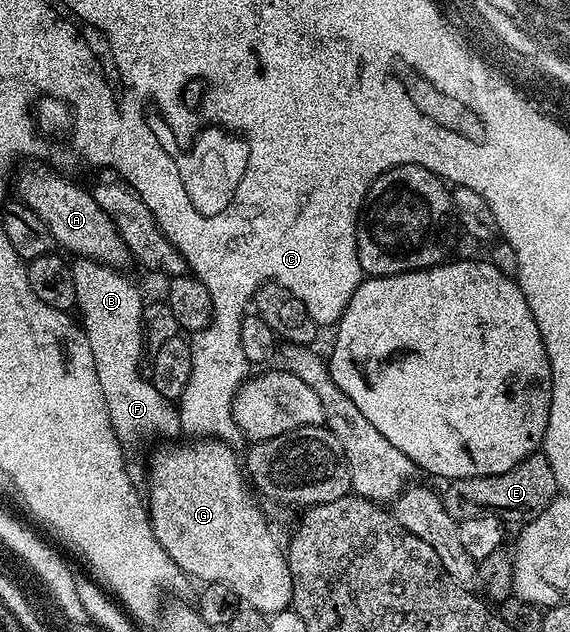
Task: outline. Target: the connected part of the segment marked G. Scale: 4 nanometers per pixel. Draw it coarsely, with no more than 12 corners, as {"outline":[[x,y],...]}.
{"outline":[[225,441],[149,457],[149,522],[190,578],[250,609],[293,604]]}

